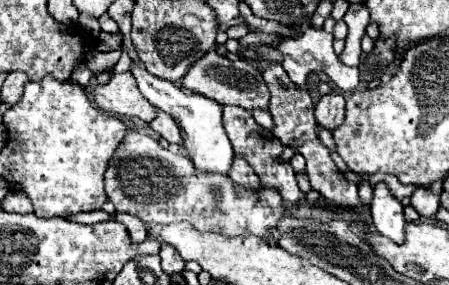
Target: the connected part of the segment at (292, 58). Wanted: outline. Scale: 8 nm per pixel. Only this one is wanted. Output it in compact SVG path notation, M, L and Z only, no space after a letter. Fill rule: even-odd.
M308 27L300 39L284 39L280 47L276 47L282 53L282 67L286 69L288 77L302 89L306 89L306 75L310 71L324 71L342 91L350 93L358 87L358 67L348 67L340 59L336 59L336 53L332 49L332 33L326 33L324 29Z

